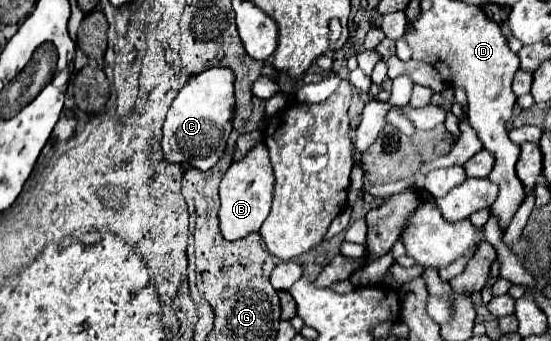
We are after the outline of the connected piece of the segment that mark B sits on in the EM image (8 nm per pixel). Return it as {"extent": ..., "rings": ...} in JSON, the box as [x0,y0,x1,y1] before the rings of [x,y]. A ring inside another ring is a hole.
{"extent":[219,142,275,240],"rings":[[[263,142],[257,144],[253,150],[249,150],[245,158],[231,164],[231,168],[225,172],[219,186],[221,234],[227,240],[239,240],[261,228],[261,224],[265,222],[271,210],[273,184],[275,184],[275,178],[273,178],[273,168],[269,162],[269,150]]]}

